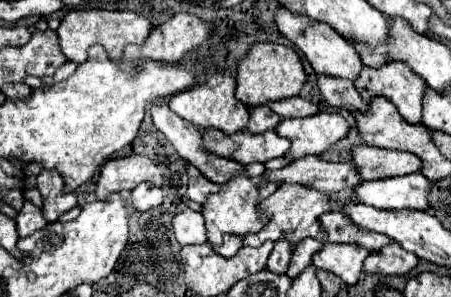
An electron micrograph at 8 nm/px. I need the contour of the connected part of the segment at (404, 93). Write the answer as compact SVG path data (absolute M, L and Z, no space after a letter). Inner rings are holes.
M390 62L378 70L364 66L354 86L366 104L374 96L384 96L398 108L404 120L410 124L420 124L422 94L426 84L420 76L414 76L406 64Z

